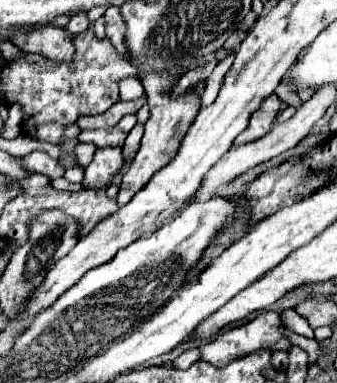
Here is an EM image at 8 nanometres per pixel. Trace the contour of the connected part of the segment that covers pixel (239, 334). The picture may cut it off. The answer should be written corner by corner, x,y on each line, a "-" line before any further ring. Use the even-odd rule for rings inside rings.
264,311
260,313
256,319
240,325
240,327
234,327
234,329
228,329
224,333
220,333
212,343
208,345
202,345
200,351
202,351
202,361
214,365
214,367
226,367
228,363
232,363
234,359
240,359
256,349
284,349
284,351
290,351
292,343
288,341
288,337
282,333
282,319
278,313
272,313
272,311

